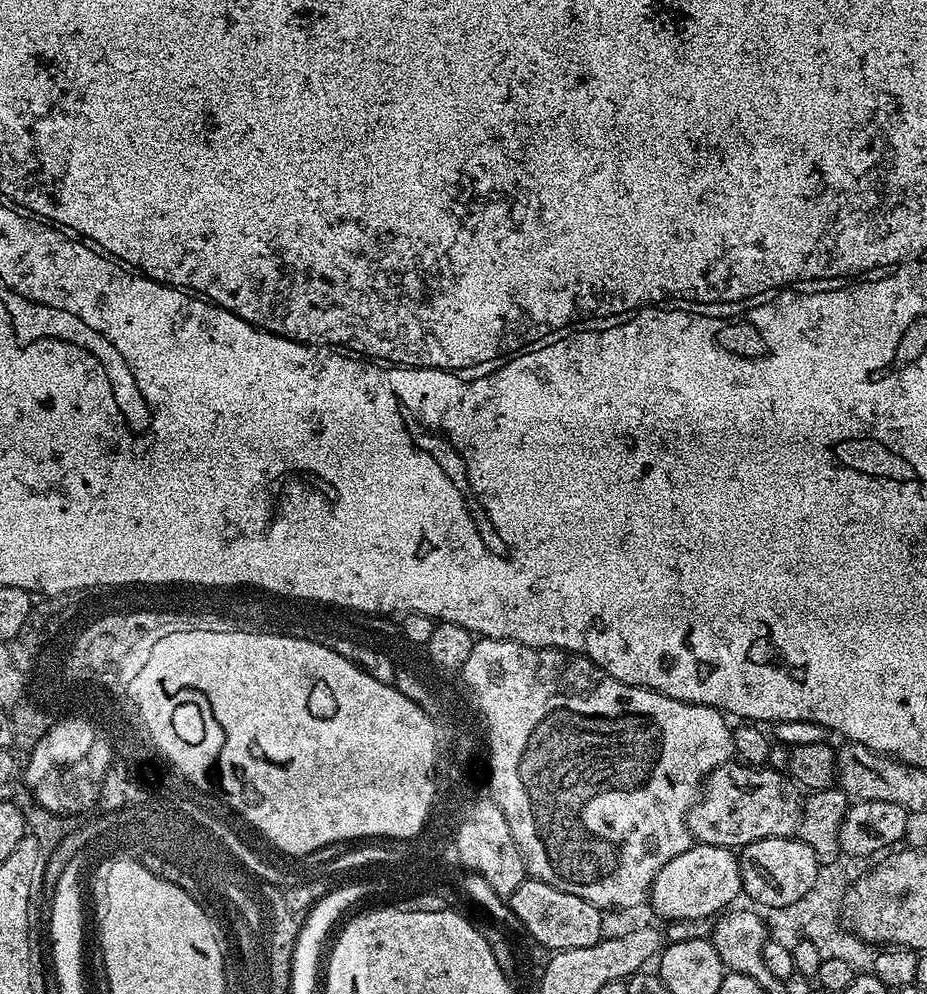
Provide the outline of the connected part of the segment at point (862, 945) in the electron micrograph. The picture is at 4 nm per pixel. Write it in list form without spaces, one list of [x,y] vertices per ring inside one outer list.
[[[841,858],[821,864],[814,886],[810,886],[810,890],[806,890],[798,902],[767,909],[766,923],[770,939],[790,949],[799,940],[809,940],[818,946],[824,958],[842,958],[842,962],[850,962],[850,966],[857,970],[871,969],[877,949],[842,923],[842,909],[848,899],[848,890],[865,871],[865,861],[860,858]]]

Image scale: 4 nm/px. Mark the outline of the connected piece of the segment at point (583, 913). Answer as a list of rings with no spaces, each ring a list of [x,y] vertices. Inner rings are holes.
[[[526,878],[518,890],[509,897],[515,907],[513,913],[516,915],[519,927],[524,927],[529,932],[531,939],[541,944],[544,950],[563,950],[565,948],[581,948],[582,946],[594,946],[603,937],[604,912],[596,908],[586,898],[578,898],[578,894],[566,894],[554,886],[550,886],[541,880]]]

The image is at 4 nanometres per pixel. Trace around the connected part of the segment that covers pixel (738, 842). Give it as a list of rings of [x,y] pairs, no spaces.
[[[729,762],[704,780],[688,812],[688,829],[695,843],[739,850],[762,838],[791,837],[799,829],[801,811],[801,789],[785,773],[771,766]]]

